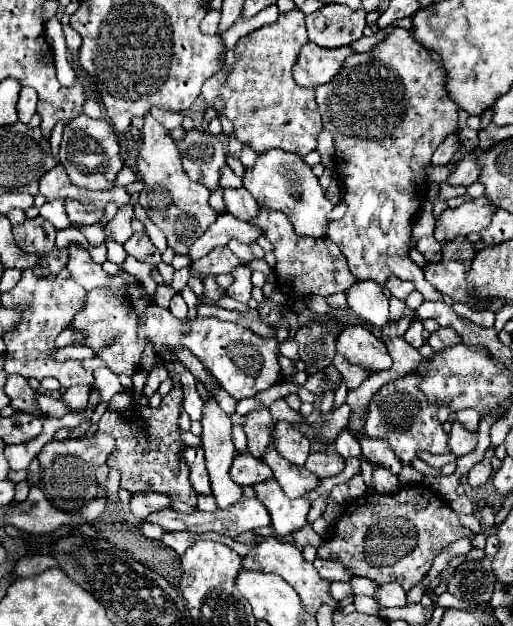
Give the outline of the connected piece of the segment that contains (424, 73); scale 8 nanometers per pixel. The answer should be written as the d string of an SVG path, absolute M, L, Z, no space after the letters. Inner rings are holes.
M395 29L391 35L387 35L387 39L379 41L375 45L373 51L369 53L357 53L357 55L351 55L345 65L341 67L339 75L335 75L333 81L325 83L325 85L319 85L315 87L315 93L317 93L317 105L319 105L319 111L321 111L321 117L323 117L323 125L327 131L335 133L333 139L335 139L335 155L337 155L337 161L343 161L343 163L335 163L337 167L337 175L345 187L345 197L343 201L347 203L347 213L343 219L339 221L331 221L329 227L327 227L327 237L343 251L343 255L347 257L347 263L349 263L349 269L353 271L353 275L357 279L371 279L375 283L379 283L381 287L387 283L387 279L391 275L399 277L399 279L405 279L405 281L411 281L415 285L415 289L425 297L425 301L443 301L443 295L429 283L425 281L423 277L423 271L411 261L409 257L409 241L411 241L411 227L413 227L413 221L421 209L421 203L423 203L423 195L419 195L419 191L425 187L425 167L431 163L431 155L433 151L437 149L437 145L449 135L455 131L457 127L457 103L449 97L449 91L447 91L447 73L445 73L445 67L443 67L443 61L441 57L431 51L431 49L425 49L411 31L407 29Z

